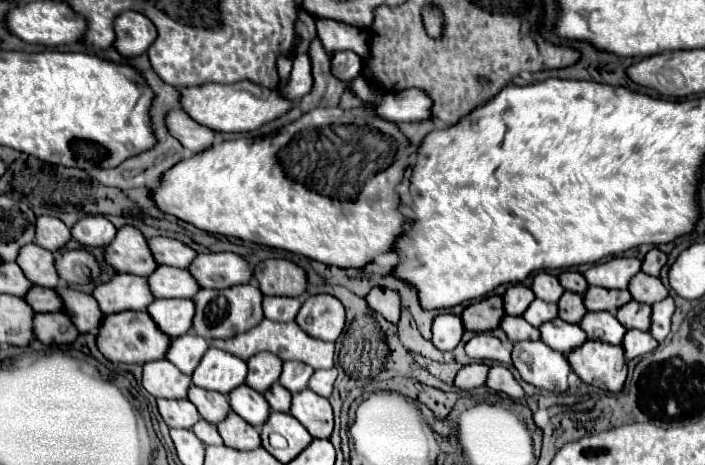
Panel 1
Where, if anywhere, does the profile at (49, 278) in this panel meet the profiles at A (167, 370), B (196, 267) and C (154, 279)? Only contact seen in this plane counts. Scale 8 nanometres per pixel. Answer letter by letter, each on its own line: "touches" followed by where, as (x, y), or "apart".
A: apart
B: apart
C: apart

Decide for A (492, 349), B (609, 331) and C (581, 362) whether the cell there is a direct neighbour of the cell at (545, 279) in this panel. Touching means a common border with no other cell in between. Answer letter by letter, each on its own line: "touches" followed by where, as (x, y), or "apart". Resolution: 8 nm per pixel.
A: apart
B: apart
C: apart

